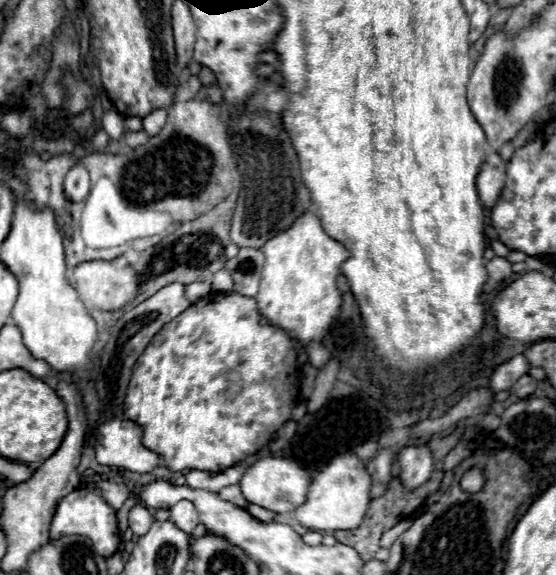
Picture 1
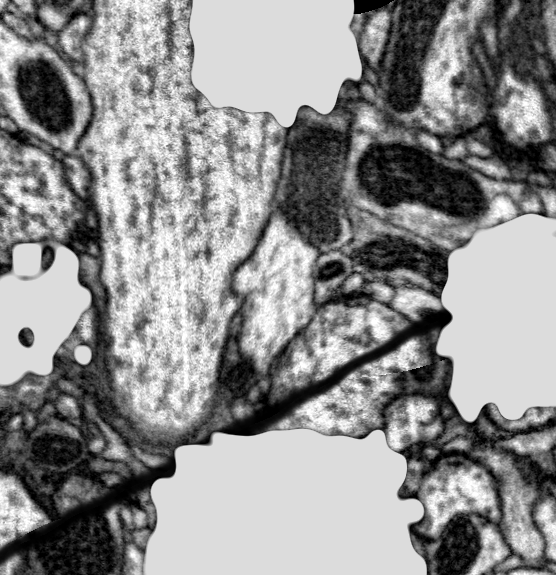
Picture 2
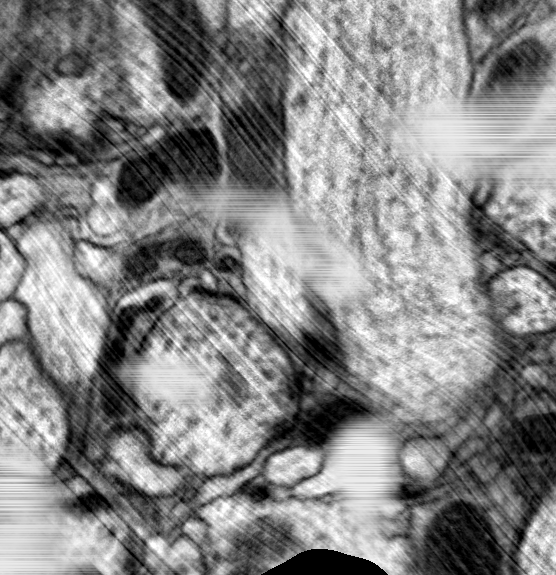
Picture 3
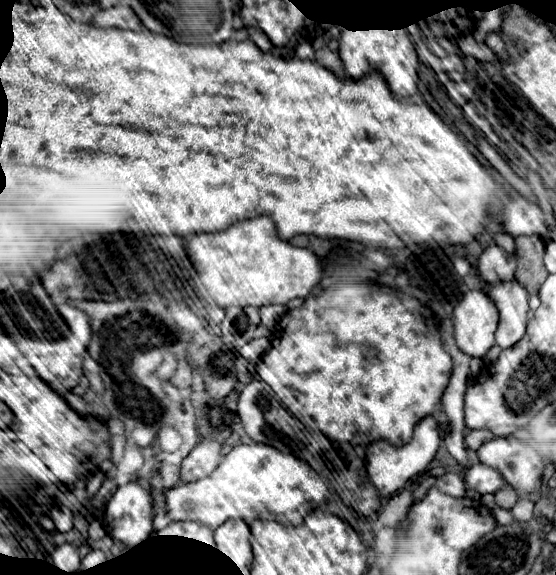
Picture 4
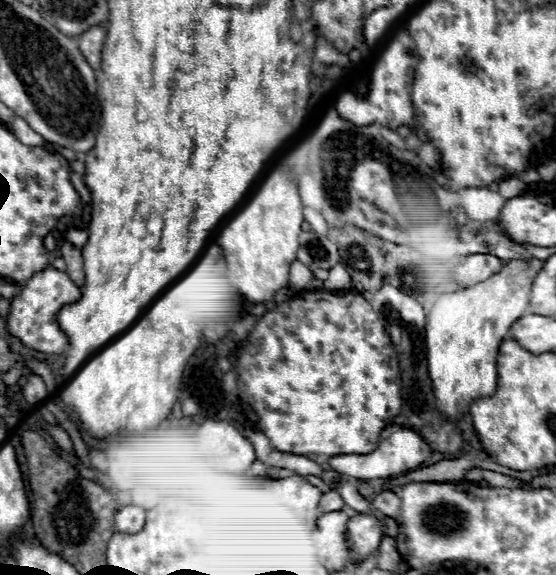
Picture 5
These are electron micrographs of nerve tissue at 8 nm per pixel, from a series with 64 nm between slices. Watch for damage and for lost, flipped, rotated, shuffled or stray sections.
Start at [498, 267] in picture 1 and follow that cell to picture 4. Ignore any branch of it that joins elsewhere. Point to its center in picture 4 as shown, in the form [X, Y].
[324, 57]

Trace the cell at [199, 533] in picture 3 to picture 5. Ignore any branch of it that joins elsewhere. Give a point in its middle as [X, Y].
[331, 502]

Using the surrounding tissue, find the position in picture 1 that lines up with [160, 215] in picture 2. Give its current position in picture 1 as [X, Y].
[422, 212]

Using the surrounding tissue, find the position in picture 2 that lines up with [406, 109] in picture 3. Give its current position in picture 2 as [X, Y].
[152, 110]

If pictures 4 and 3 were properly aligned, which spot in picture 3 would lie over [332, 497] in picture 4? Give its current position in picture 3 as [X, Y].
[83, 413]

